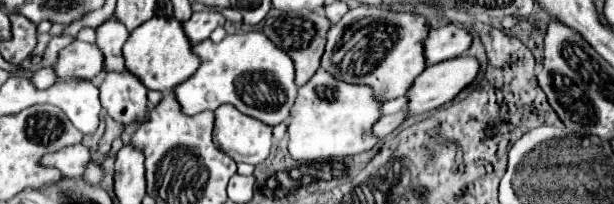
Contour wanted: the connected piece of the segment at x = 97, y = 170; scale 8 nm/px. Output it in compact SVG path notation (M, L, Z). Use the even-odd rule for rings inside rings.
M89 162L85 166L85 172L81 174L81 180L91 184L91 186L99 186L101 180L103 180L103 166L101 164L95 164L95 162Z

